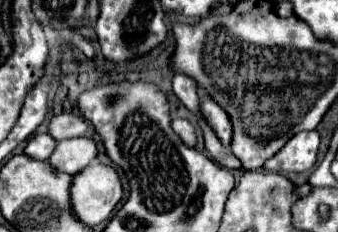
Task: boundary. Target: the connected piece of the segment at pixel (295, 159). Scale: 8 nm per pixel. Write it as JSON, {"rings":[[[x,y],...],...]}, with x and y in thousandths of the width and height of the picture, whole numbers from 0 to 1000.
{"rings":[[[893,565],[876,573],[840,642],[828,642],[811,677],[787,685],[781,737],[811,737],[811,746],[888,746],[911,737],[935,703],[941,668],[941,625],[947,625],[947,582],[941,565]]]}

